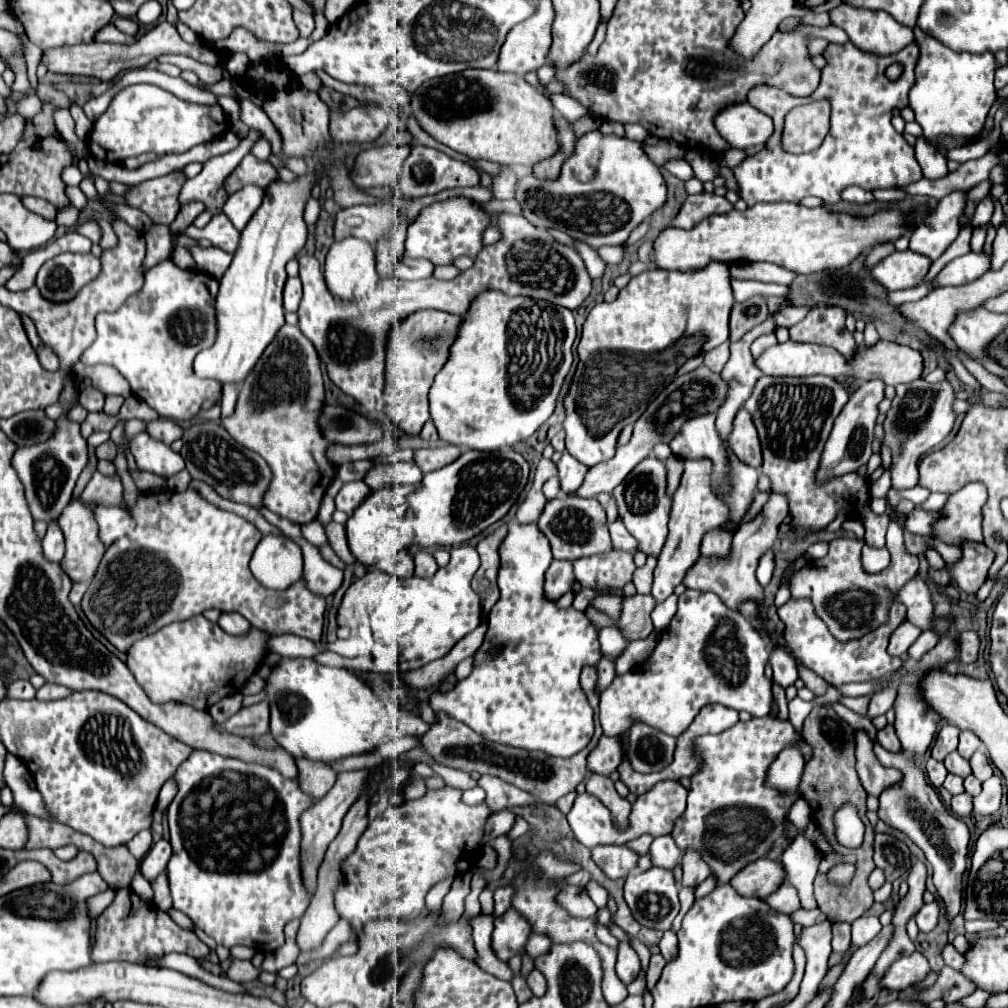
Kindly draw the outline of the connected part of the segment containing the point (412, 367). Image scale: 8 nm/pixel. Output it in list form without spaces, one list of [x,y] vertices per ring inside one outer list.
[[[420,311],[408,317],[392,331],[386,357],[386,389],[384,411],[392,417],[396,425],[404,431],[416,435],[422,425],[430,419],[428,411],[428,391],[432,387],[434,375],[442,369],[448,357],[448,347],[456,337],[456,329],[462,317],[442,313],[442,311]]]

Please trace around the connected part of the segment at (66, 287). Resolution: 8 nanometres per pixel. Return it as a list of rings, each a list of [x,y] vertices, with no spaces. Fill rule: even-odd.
[[[62,253],[40,267],[36,287],[44,299],[52,303],[68,303],[84,285],[88,285],[88,281],[94,281],[98,275],[100,259],[92,253]]]

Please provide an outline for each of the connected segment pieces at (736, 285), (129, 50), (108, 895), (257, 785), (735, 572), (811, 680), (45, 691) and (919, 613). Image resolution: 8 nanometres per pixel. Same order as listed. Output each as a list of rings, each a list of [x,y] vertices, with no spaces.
[[[732,277],[732,291],[736,301],[746,301],[754,295],[776,295],[776,293],[786,293],[788,287],[776,285],[776,283],[760,283],[760,281],[740,281]]]
[[[162,19],[154,29],[144,33],[132,45],[96,43],[94,41],[94,43],[80,43],[80,45],[72,45],[72,47],[56,47],[56,49],[44,51],[44,61],[46,61],[48,69],[54,71],[54,73],[82,73],[82,75],[94,75],[94,77],[98,77],[102,81],[110,81],[120,71],[144,67],[144,65],[148,65],[150,61],[154,61],[162,53],[186,53],[186,55],[194,57],[200,63],[210,63],[210,65],[220,63],[220,57],[214,51],[210,51],[208,47],[204,47],[200,43],[188,45],[186,41],[182,41],[182,37],[174,29],[174,25],[170,21],[166,21],[166,19]]]
[[[106,889],[104,893],[100,893],[100,895],[96,895],[96,897],[92,897],[92,899],[88,899],[88,909],[90,909],[90,917],[98,917],[112,901],[114,901],[114,897],[116,897],[116,891],[114,889]]]
[[[200,749],[192,751],[176,769],[174,781],[178,791],[168,807],[170,843],[174,851],[168,861],[172,905],[228,949],[234,945],[254,947],[256,951],[278,949],[282,945],[284,925],[304,917],[314,897],[302,877],[300,829],[300,815],[314,805],[314,797],[300,789],[298,779],[288,779],[278,769]]]
[[[772,493],[768,503],[762,507],[762,511],[758,513],[758,517],[750,523],[740,525],[740,529],[734,535],[732,541],[732,551],[730,557],[700,557],[696,561],[696,565],[686,573],[684,577],[684,585],[688,589],[698,589],[698,591],[712,591],[716,593],[724,605],[728,605],[732,611],[740,611],[740,607],[748,601],[754,601],[758,605],[758,617],[756,617],[756,629],[764,627],[766,639],[770,645],[780,645],[788,651],[790,657],[794,657],[794,653],[786,647],[786,641],[782,637],[782,633],[778,633],[776,625],[768,619],[766,613],[766,605],[764,605],[764,589],[760,587],[760,583],[754,577],[754,571],[758,567],[758,561],[762,557],[764,551],[768,551],[778,535],[778,525],[784,521],[784,517],[788,517],[788,501],[784,495],[776,495]]]
[[[796,659],[796,665],[798,665],[798,673],[800,673],[800,679],[806,683],[806,687],[814,693],[814,697],[822,697],[824,693],[826,693],[826,689],[830,687],[828,685],[828,681],[824,681],[822,677],[818,677],[816,673],[812,673],[812,671],[808,671],[806,667],[802,667],[800,665],[800,661]]]
[[[46,683],[44,687],[38,689],[36,699],[44,699],[44,701],[52,701],[52,699],[64,699],[72,693],[72,689],[64,687],[64,685],[56,685],[56,683]]]
[[[914,575],[914,579],[910,579],[902,591],[900,591],[900,601],[906,605],[906,619],[920,627],[922,631],[930,629],[930,619],[934,613],[932,601],[930,601],[930,591],[926,587],[926,581],[922,581],[920,575]]]

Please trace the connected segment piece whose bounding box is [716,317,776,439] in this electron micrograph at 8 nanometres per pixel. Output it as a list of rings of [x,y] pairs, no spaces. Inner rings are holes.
[[[768,317],[764,323],[756,325],[752,331],[748,331],[740,341],[730,343],[730,359],[722,369],[722,377],[726,381],[730,381],[730,391],[728,391],[728,397],[716,417],[716,429],[722,439],[726,439],[726,435],[730,433],[732,419],[734,419],[736,411],[752,395],[756,381],[762,377],[760,369],[756,369],[754,359],[750,355],[750,345],[756,337],[774,333],[774,331],[776,331],[776,323],[772,317]]]

